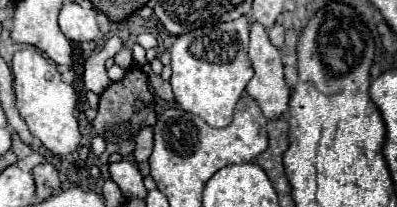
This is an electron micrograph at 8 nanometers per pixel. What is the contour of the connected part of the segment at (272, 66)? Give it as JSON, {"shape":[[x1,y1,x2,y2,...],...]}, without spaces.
{"shape":[[252,23,252,27,250,27,250,47,248,47,248,55,250,55,250,61,254,65,254,77,250,79,250,83,246,87,246,93,252,99,256,99,256,103,260,105,260,109,262,109,262,113,264,113,266,119,280,119,284,115,284,111,288,109,290,89,288,89,286,81,284,81,280,53,270,43,268,31,260,23]]}

